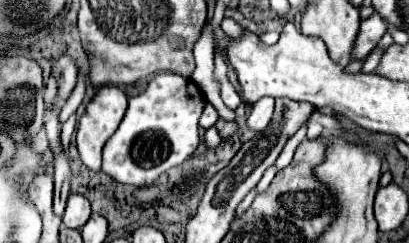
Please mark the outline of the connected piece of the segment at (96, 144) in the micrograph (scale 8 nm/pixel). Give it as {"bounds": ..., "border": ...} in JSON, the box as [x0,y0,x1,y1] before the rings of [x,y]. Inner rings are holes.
{"bounds":[76,85,126,171],"border":[[[114,85],[100,87],[92,101],[86,105],[84,115],[78,121],[76,143],[80,159],[88,169],[100,171],[102,147],[118,129],[126,113],[126,105],[126,93]]]}

